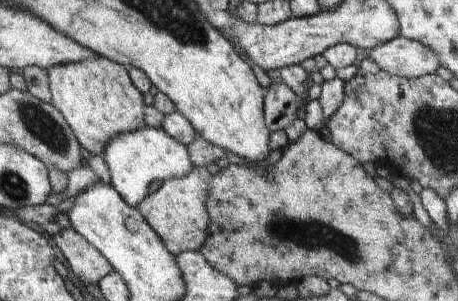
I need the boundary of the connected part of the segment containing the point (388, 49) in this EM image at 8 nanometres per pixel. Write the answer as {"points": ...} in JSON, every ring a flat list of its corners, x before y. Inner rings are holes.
{"points":[[399,36,385,44,377,45,369,50,367,55,379,69,408,79,433,74,441,67,437,53,428,46]]}

